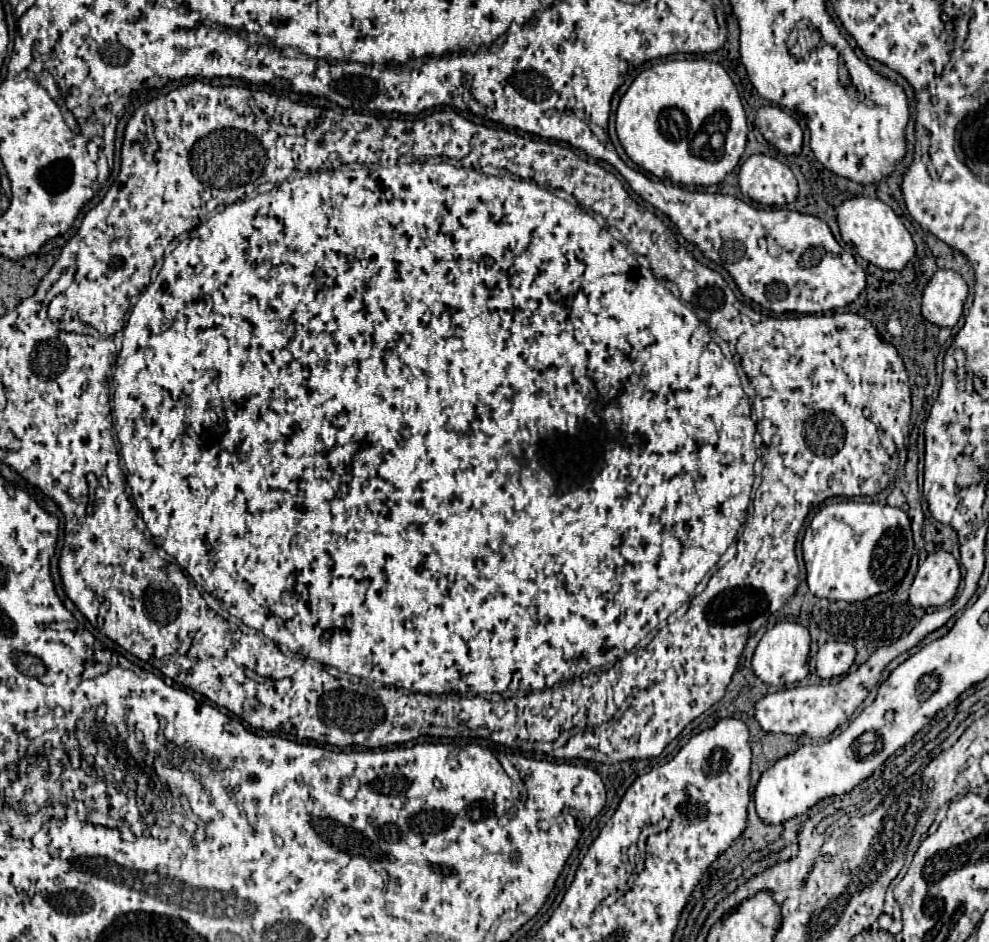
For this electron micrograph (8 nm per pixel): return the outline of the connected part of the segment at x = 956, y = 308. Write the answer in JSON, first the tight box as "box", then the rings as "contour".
{"box":[922,270,968,328],"contour":[[[938,270],[924,290],[922,316],[940,328],[952,328],[962,316],[966,296],[968,286],[960,274]]]}

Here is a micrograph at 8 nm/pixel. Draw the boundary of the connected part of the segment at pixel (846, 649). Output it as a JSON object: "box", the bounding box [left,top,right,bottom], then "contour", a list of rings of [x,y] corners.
{"box":[816,642,856,680],"contour":[[[826,642],[816,656],[816,674],[824,680],[844,676],[856,658],[856,648],[848,642]]]}

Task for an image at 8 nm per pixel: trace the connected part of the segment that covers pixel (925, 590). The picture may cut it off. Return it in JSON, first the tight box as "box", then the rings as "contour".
{"box":[910,552,960,608],"contour":[[[946,552],[930,554],[918,567],[910,586],[910,604],[920,608],[944,606],[950,602],[960,586],[960,566],[956,558]]]}

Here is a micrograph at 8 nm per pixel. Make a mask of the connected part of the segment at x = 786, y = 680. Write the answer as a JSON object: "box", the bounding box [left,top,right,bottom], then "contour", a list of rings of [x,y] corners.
{"box":[752,622,810,686],"contour":[[[778,622],[774,628],[766,630],[762,636],[754,658],[752,658],[752,668],[754,674],[772,686],[788,686],[798,680],[804,680],[808,674],[808,654],[810,654],[810,632],[806,626],[798,622]]]}

